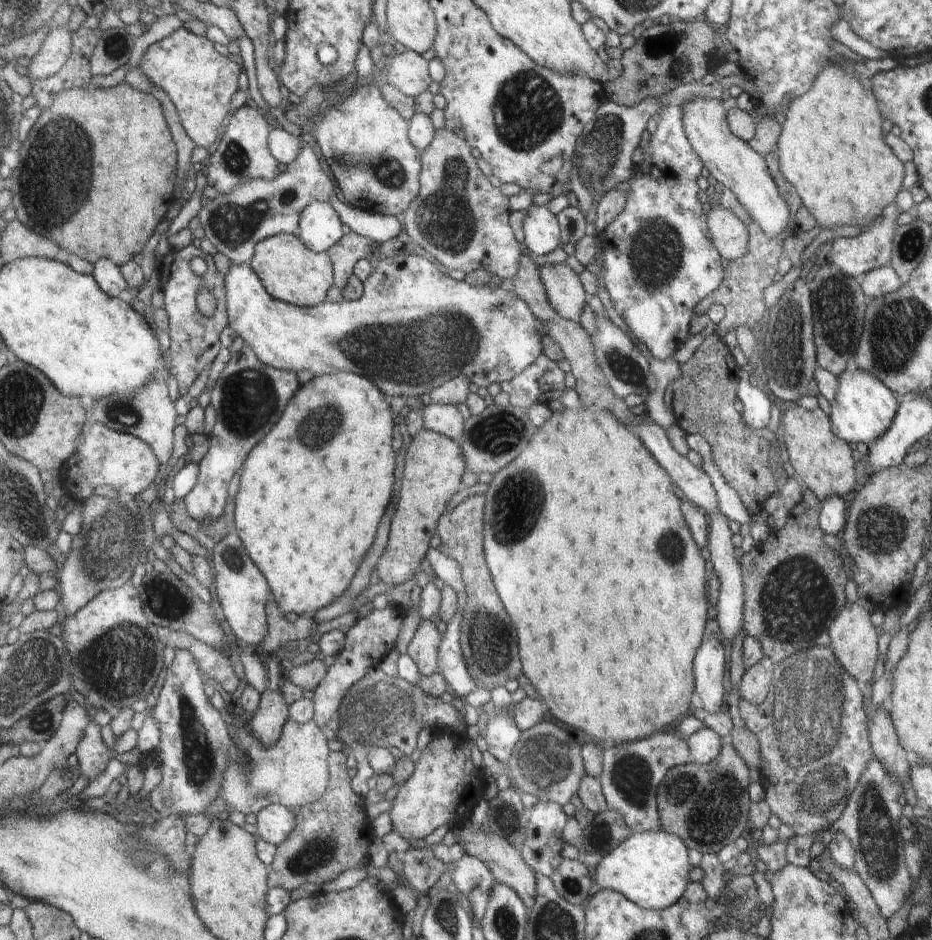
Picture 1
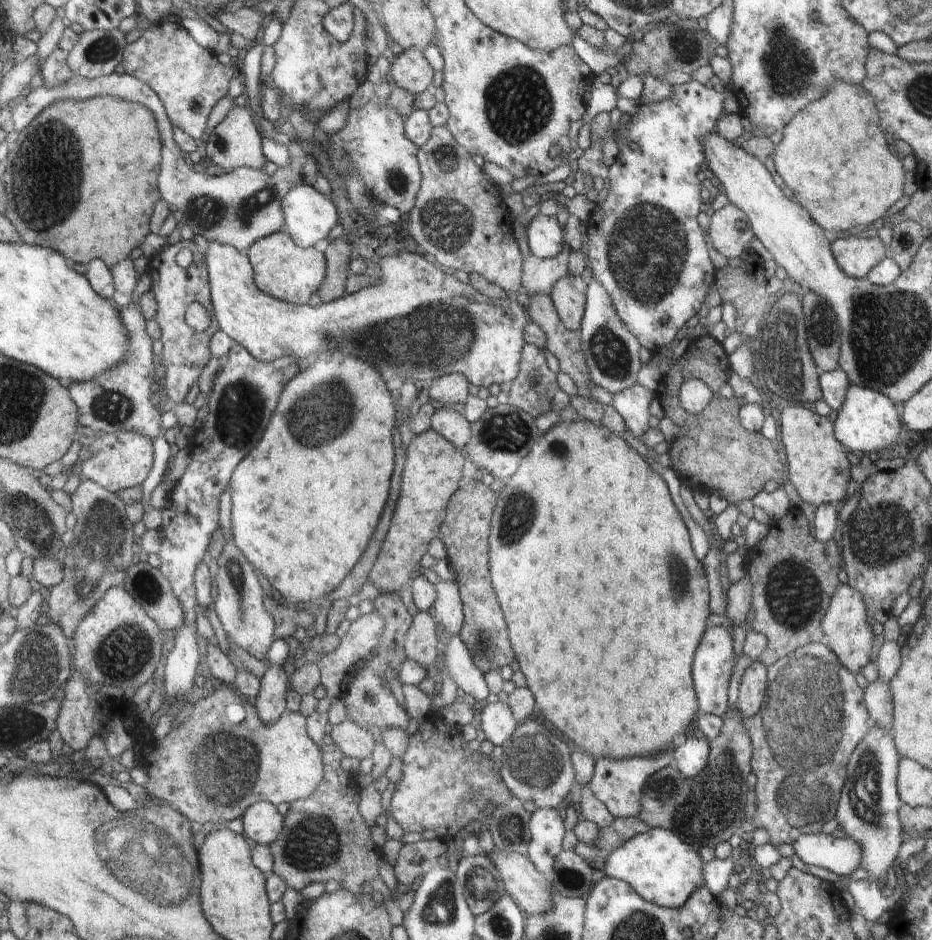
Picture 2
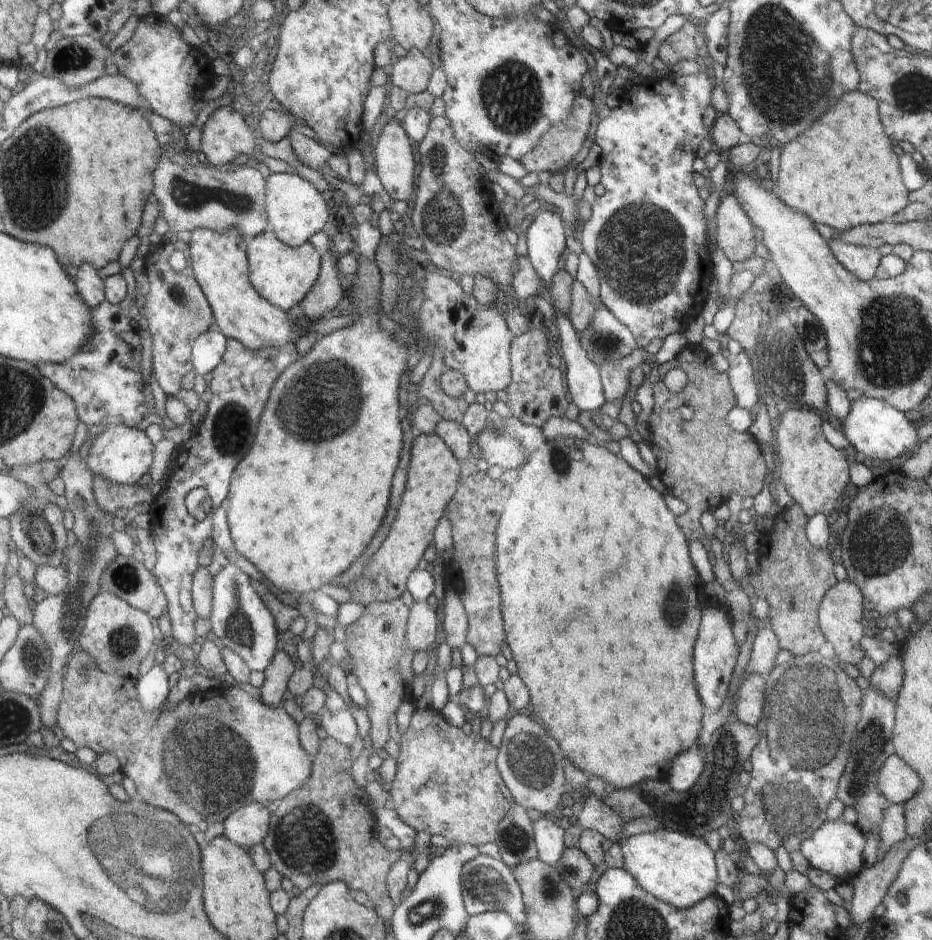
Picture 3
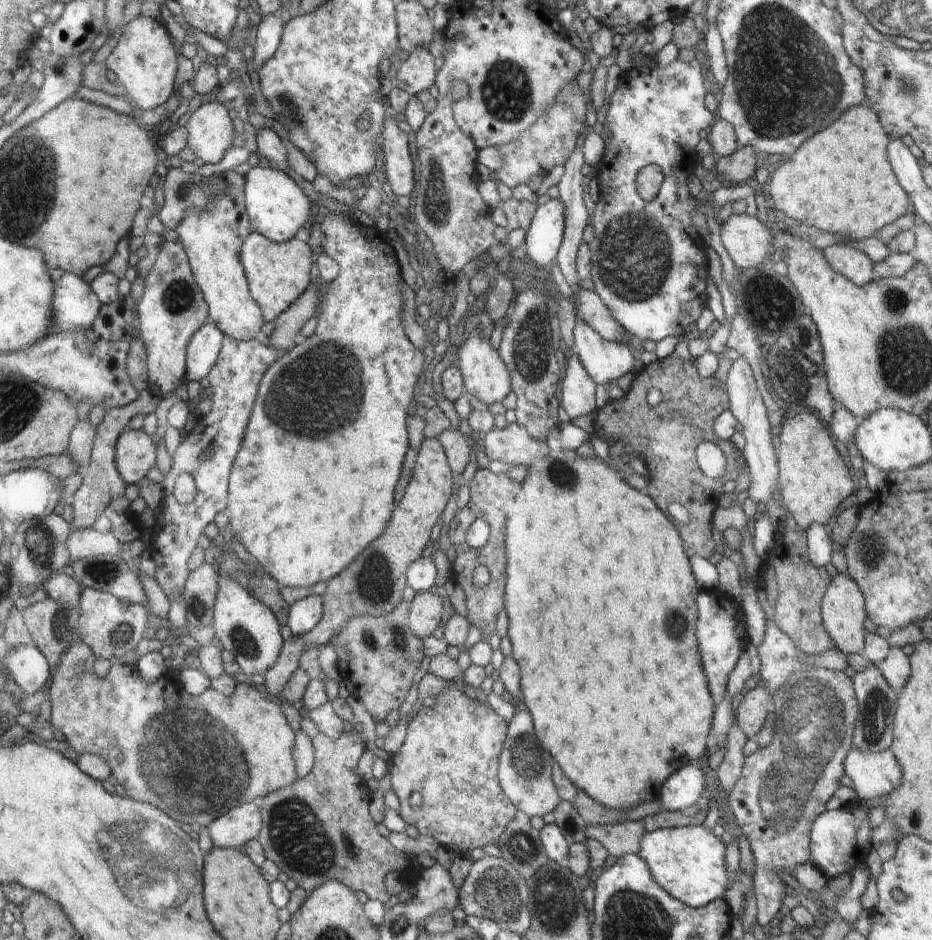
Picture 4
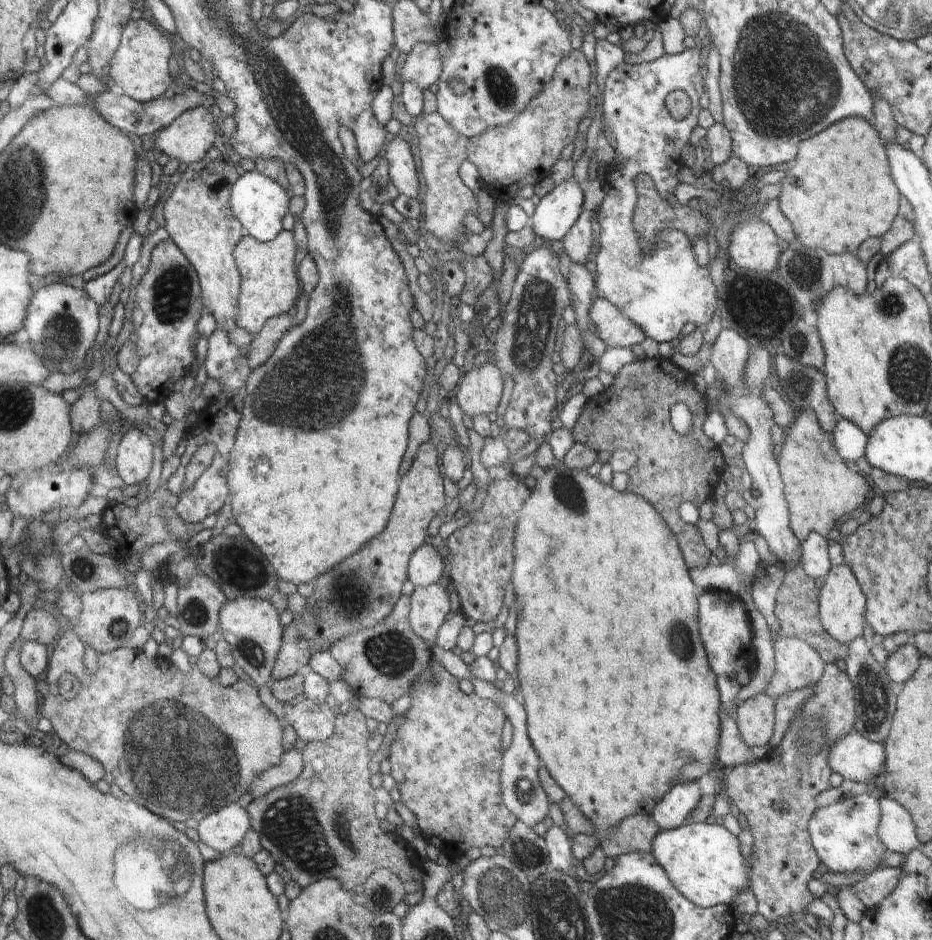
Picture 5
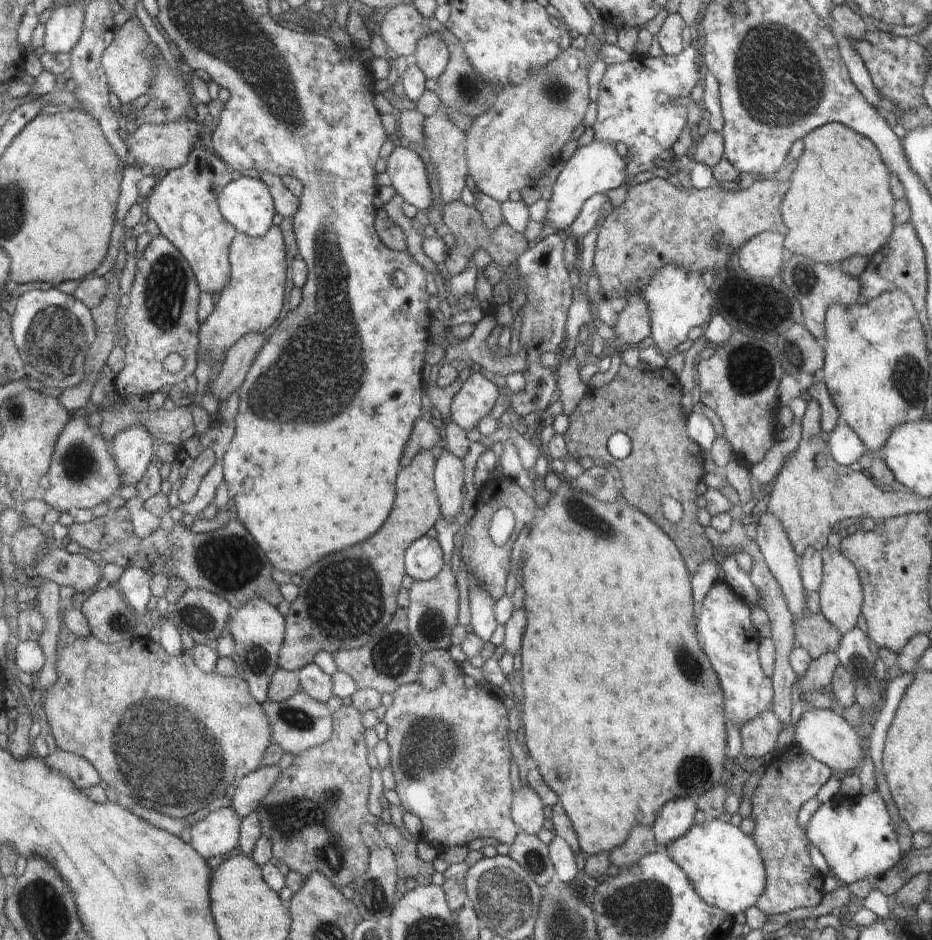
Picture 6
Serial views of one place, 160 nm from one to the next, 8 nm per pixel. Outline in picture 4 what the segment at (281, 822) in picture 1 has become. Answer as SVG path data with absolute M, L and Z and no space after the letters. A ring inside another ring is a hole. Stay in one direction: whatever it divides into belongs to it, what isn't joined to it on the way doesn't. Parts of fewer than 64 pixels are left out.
M249 802L235 806L207 827L214 845L223 849L240 849L257 838L261 824L261 809Z

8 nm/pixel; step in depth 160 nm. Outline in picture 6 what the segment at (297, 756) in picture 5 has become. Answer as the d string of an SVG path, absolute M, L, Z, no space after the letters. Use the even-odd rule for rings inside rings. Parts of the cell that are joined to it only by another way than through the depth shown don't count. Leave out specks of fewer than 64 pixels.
M264 765L245 777L237 784L230 805L240 818L256 812L262 799L270 792L280 778L282 769L276 765Z

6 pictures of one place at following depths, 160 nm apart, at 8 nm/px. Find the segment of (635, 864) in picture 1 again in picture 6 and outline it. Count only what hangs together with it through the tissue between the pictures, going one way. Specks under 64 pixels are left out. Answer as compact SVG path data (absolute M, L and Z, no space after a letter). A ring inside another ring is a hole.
M695 822L688 832L662 849L681 866L704 902L730 916L752 908L764 890L765 870L758 847L750 835L730 822Z

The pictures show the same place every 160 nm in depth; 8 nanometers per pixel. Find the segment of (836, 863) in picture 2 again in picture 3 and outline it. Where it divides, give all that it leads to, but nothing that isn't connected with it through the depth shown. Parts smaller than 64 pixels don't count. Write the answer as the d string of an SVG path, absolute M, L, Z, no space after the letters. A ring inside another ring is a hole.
M842 819L837 821L825 820L824 824L820 825L813 836L802 842L800 852L804 858L808 860L808 864L812 868L830 872L840 878L840 880L850 880L852 876L856 876L862 866L862 851L864 850L865 836L861 830L853 824L846 824Z

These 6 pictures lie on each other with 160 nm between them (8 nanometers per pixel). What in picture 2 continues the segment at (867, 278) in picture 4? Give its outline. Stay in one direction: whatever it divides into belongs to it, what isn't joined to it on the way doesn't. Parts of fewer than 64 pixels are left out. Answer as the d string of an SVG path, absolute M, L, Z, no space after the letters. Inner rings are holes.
M858 236L831 239L834 259L851 278L864 279L890 255L890 246L882 238Z

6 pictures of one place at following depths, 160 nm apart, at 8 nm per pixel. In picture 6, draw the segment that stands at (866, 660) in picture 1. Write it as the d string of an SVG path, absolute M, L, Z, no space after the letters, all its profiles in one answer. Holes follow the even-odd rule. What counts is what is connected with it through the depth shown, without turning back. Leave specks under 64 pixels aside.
M825 547L821 551L823 558L823 582L819 592L821 613L838 629L840 634L846 634L854 629L856 620L860 616L862 608L862 587L858 580L858 570L850 559L847 559L841 551L832 547Z

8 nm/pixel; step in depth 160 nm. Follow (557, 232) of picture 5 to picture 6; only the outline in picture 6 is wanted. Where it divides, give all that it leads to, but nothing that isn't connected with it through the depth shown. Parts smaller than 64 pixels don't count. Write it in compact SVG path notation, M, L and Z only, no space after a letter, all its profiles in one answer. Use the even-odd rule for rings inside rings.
M592 141L585 147L574 151L553 184L552 195L547 202L548 211L544 222L556 230L565 230L580 216L584 204L595 194L601 195L618 188L628 178L627 164L616 154L614 145Z

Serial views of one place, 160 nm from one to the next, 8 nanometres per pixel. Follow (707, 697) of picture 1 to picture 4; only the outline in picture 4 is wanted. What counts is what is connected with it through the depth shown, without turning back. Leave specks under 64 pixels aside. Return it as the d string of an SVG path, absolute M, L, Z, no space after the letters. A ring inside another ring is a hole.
M702 591L698 597L698 642L702 642L702 660L704 660L704 672L708 678L710 690L715 704L725 698L725 690L728 676L737 663L740 652L744 648L746 638L745 618L738 611L730 616L720 604L714 591Z

